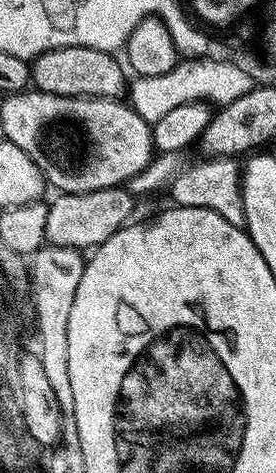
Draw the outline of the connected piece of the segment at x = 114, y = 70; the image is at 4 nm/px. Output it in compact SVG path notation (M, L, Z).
M60 47L44 51L31 63L31 83L38 91L52 95L86 95L100 99L121 99L127 91L126 68L116 54L90 47Z

